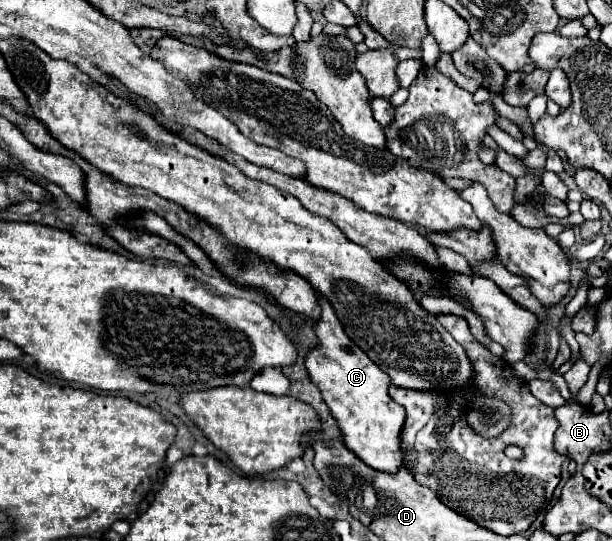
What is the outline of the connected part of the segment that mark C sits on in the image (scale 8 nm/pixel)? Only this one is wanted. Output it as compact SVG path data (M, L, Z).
M321 297L321 319L315 321L315 333L319 345L309 351L305 365L311 381L319 387L323 401L331 409L339 429L343 431L345 447L351 449L363 463L375 467L383 473L395 473L405 469L403 449L401 449L401 431L405 423L405 409L395 403L389 395L391 381L379 367L361 351L343 331L341 321L337 319L331 303Z

